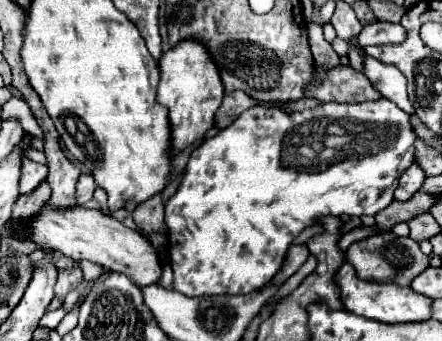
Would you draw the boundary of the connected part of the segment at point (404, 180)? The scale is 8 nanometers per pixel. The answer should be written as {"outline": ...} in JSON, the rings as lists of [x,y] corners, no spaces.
{"outline":[[[412,164],[412,166],[402,174],[402,178],[400,178],[400,182],[398,182],[398,188],[396,188],[396,192],[394,192],[394,198],[400,200],[400,202],[410,200],[410,198],[422,188],[424,178],[426,178],[424,170],[422,170],[418,164]]]}

